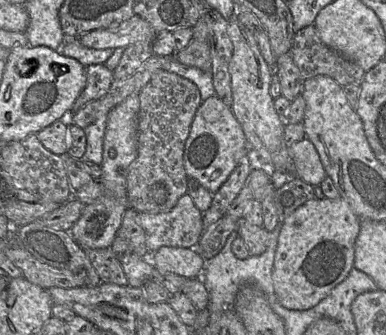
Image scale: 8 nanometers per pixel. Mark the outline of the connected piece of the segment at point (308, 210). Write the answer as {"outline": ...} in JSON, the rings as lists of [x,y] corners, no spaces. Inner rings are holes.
{"outline":[[[342,197],[312,199],[283,221],[275,251],[272,281],[278,302],[287,309],[316,306],[354,267],[355,241],[361,218]]]}

